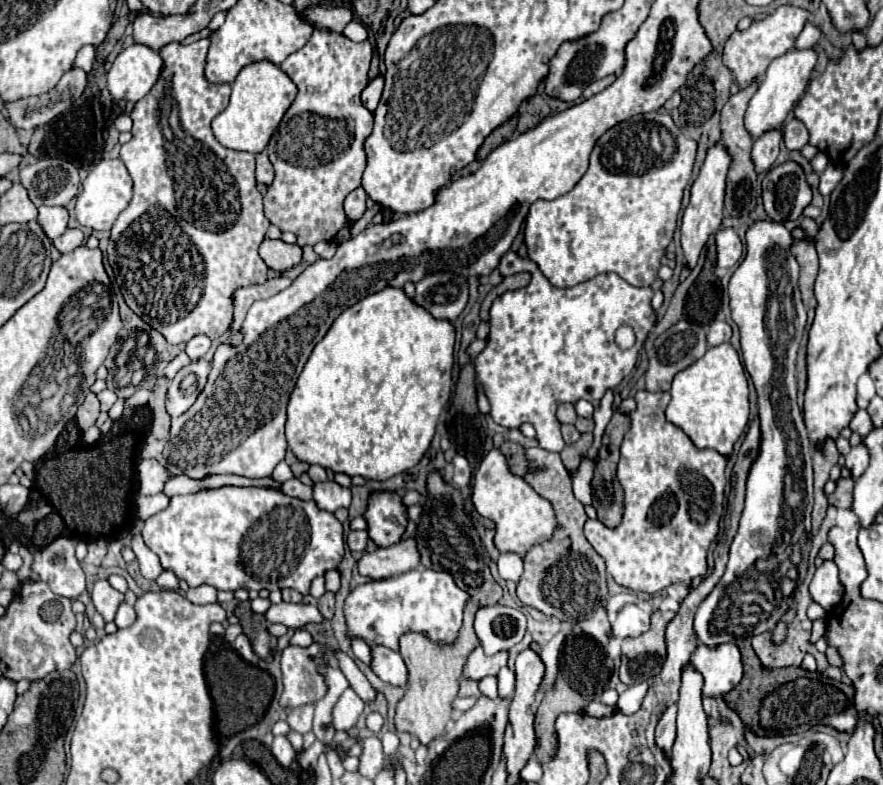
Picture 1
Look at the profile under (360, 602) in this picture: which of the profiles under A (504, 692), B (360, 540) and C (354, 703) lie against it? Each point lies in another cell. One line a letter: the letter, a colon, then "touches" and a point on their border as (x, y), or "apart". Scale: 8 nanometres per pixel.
A: apart
B: apart
C: apart

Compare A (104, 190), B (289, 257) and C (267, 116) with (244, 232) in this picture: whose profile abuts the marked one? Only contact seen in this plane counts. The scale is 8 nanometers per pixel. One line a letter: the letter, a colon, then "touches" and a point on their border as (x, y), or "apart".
A: touches (132, 191)
B: touches (260, 256)
C: touches (215, 136)

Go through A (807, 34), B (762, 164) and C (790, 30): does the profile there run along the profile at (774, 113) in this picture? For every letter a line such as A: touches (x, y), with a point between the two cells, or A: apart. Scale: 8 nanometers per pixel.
A: touches (802, 48)
B: touches (768, 132)
C: touches (772, 60)

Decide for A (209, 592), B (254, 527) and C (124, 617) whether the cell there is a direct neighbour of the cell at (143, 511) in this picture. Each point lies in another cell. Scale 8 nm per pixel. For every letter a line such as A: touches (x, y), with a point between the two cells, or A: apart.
A: apart
B: touches (157, 512)
C: apart

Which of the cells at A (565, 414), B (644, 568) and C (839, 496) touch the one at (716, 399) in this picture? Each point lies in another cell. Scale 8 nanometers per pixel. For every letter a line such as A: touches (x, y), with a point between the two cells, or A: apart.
A: apart
B: touches (685, 432)
C: apart

